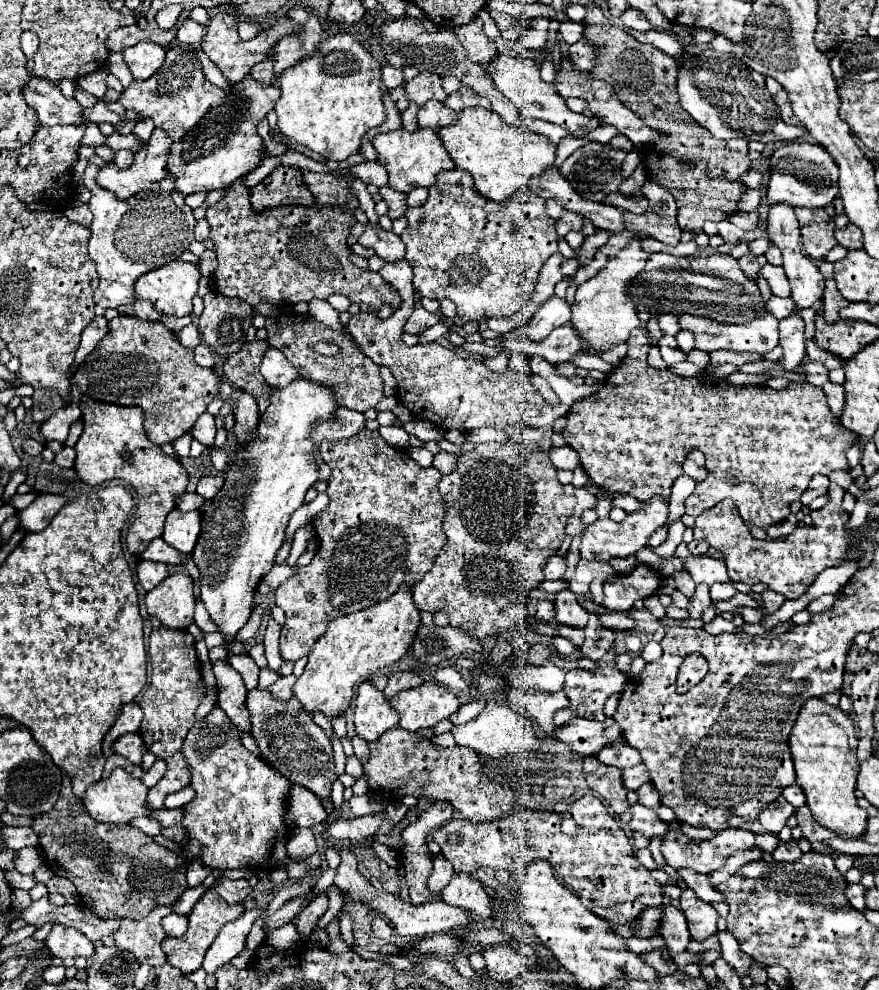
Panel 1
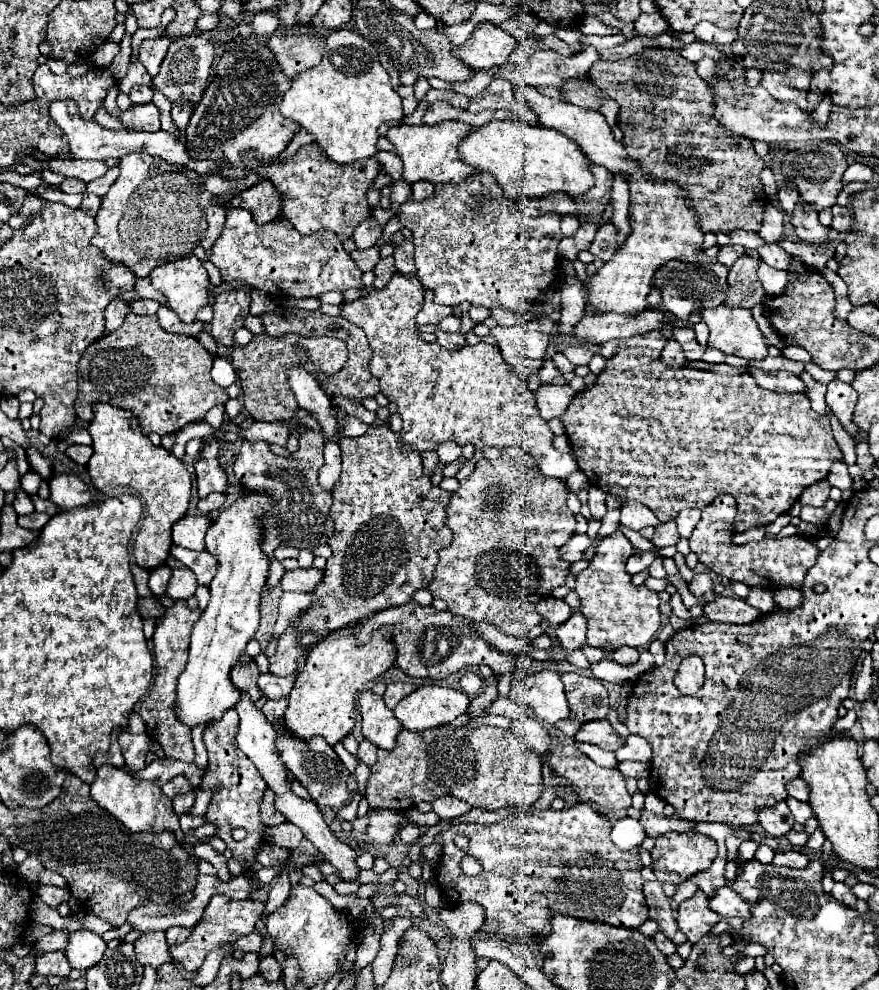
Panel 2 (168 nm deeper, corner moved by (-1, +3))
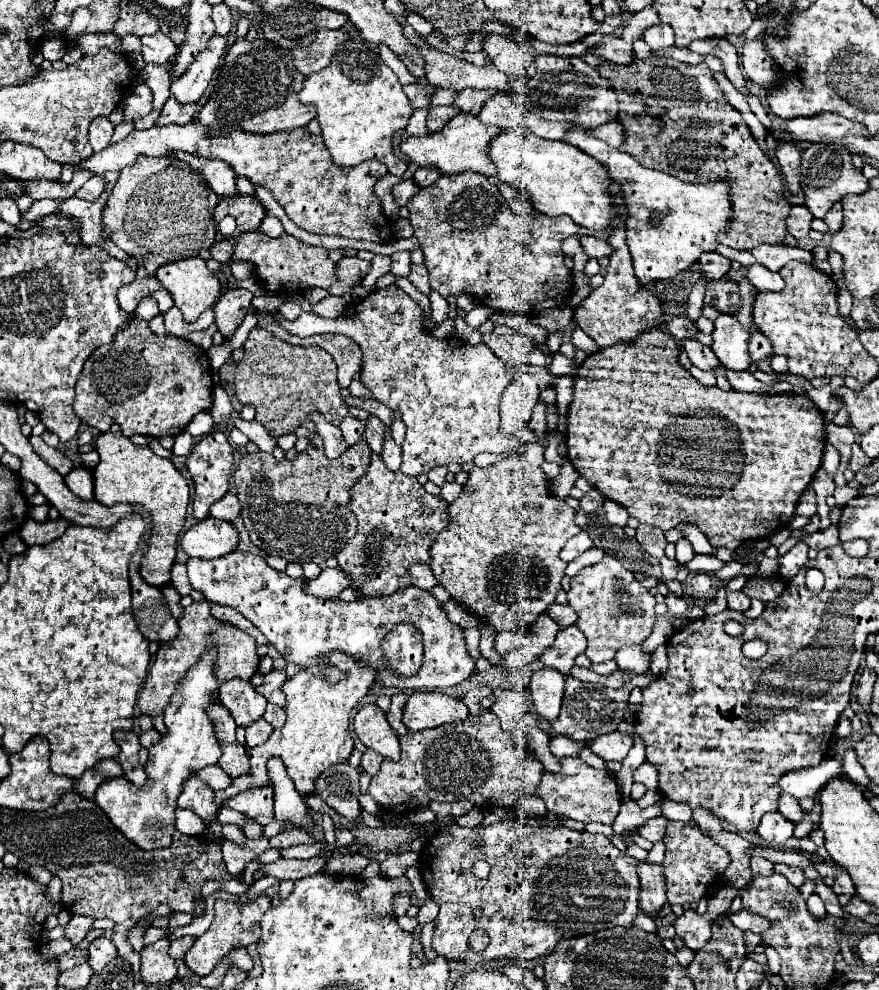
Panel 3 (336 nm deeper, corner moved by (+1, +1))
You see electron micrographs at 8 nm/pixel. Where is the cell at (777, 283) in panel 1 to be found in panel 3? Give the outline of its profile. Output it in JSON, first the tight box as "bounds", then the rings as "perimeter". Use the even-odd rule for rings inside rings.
{"bounds":[747,264,785,292],"perimeter":[[[761,264],[749,266],[747,278],[749,278],[749,282],[751,282],[759,292],[779,292],[779,290],[785,286],[783,278],[781,278],[777,272],[765,270],[765,266],[761,266]]]}

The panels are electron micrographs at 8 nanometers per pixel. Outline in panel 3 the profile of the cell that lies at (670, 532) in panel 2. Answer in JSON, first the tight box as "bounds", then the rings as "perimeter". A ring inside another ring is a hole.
{"bounds":[637,526,667,558],"perimeter":[[[639,526],[637,528],[637,542],[655,558],[663,558],[665,556],[665,546],[667,546],[667,540],[665,540],[665,534],[661,528],[655,528],[655,526]]]}

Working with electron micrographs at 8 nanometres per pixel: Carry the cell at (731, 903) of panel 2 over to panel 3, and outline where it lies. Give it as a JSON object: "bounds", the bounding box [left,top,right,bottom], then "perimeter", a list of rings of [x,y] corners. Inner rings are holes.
{"bounds":[729,908,771,934],"perimeter":[[[743,908],[741,912],[737,912],[737,914],[731,914],[729,918],[731,918],[731,922],[733,922],[737,928],[747,930],[747,932],[755,932],[755,934],[763,934],[763,932],[769,930],[769,926],[771,926],[769,918],[759,916],[759,914],[753,914],[753,912],[745,910],[745,908]]]}

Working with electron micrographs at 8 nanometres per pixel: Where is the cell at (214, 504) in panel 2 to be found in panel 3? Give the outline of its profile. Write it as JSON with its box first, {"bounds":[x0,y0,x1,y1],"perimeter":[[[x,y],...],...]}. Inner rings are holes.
{"bounds":[211,492,241,520],"perimeter":[[[227,492],[221,500],[217,500],[213,506],[211,506],[211,514],[213,518],[219,518],[219,520],[235,520],[237,516],[241,514],[241,502],[237,498],[235,492]]]}

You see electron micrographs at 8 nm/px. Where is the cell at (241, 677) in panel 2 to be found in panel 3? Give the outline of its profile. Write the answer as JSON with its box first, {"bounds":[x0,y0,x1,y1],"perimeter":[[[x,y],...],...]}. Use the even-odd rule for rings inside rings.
{"bounds":[219,680,267,728],"perimeter":[[[247,680],[225,682],[219,692],[219,702],[229,710],[229,714],[241,728],[249,728],[253,722],[261,720],[267,706],[265,698],[261,698],[261,694],[257,694]]]}

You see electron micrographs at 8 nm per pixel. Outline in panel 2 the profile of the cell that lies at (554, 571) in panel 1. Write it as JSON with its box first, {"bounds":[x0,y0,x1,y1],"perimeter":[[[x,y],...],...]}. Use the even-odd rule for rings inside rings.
{"bounds":[559,534,591,564],"perimeter":[[[573,534],[573,536],[569,538],[569,542],[559,550],[559,556],[571,564],[571,562],[581,560],[583,552],[585,552],[589,546],[591,546],[591,540],[589,540],[587,534],[581,534],[581,536],[579,536],[579,534]]]}

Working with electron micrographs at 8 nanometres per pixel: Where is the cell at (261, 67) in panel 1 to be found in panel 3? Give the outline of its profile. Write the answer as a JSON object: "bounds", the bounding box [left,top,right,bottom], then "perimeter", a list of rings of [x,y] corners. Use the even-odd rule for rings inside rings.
{"bounds":[291,28,349,76],"perimeter":[[[329,28],[319,30],[317,40],[313,44],[291,52],[297,62],[297,70],[301,70],[301,74],[305,76],[323,70],[325,66],[329,66],[331,56],[335,54],[337,46],[347,40],[349,40],[349,34],[345,30],[329,30]]]}

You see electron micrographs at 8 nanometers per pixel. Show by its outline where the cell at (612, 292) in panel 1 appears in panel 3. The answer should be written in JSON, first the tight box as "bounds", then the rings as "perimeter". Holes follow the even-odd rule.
{"bounds":[567,126,733,286],"perimeter":[[[573,126],[573,130],[567,132],[567,142],[603,162],[611,178],[623,186],[623,198],[627,206],[627,246],[633,258],[635,276],[641,286],[675,278],[681,270],[687,270],[693,262],[697,262],[703,252],[711,252],[719,246],[717,234],[727,230],[733,218],[729,184],[725,180],[687,184],[671,178],[665,172],[643,168],[633,156],[589,136],[581,126]]]}

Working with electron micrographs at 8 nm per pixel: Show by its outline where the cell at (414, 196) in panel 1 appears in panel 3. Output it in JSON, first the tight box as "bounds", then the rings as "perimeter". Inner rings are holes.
{"bounds":[413,166,441,188],"perimeter":[[[419,166],[417,172],[415,172],[415,176],[413,176],[413,180],[415,180],[421,188],[425,188],[425,186],[433,184],[439,176],[441,176],[441,172],[439,172],[437,168],[431,168],[431,166]]]}

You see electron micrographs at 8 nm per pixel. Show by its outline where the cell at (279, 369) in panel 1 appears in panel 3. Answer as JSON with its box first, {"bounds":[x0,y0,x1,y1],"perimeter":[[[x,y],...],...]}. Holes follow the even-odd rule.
{"bounds":[311,414,349,460],"perimeter":[[[311,414],[311,420],[313,420],[315,426],[317,426],[317,434],[323,438],[323,452],[325,452],[325,456],[327,456],[329,460],[339,458],[339,456],[349,448],[349,444],[347,444],[347,442],[343,440],[343,436],[341,436],[341,430],[335,428],[333,424],[325,422],[319,414]]]}

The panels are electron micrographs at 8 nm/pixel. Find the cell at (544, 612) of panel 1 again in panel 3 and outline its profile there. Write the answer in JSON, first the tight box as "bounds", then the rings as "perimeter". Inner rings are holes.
{"bounds":[547,604,577,628],"perimeter":[[[551,604],[549,608],[547,608],[547,614],[561,626],[561,628],[565,628],[565,626],[571,626],[571,624],[575,624],[577,622],[577,612],[575,610],[571,610],[571,606],[561,606],[561,604]]]}

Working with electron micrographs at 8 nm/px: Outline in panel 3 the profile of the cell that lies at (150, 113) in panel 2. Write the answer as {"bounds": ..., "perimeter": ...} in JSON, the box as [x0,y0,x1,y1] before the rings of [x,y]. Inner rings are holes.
{"bounds":[157,96,197,126],"perimeter":[[[169,96],[163,110],[161,110],[157,126],[191,122],[195,114],[197,114],[197,104],[181,104],[179,100],[175,100],[175,96]]]}

